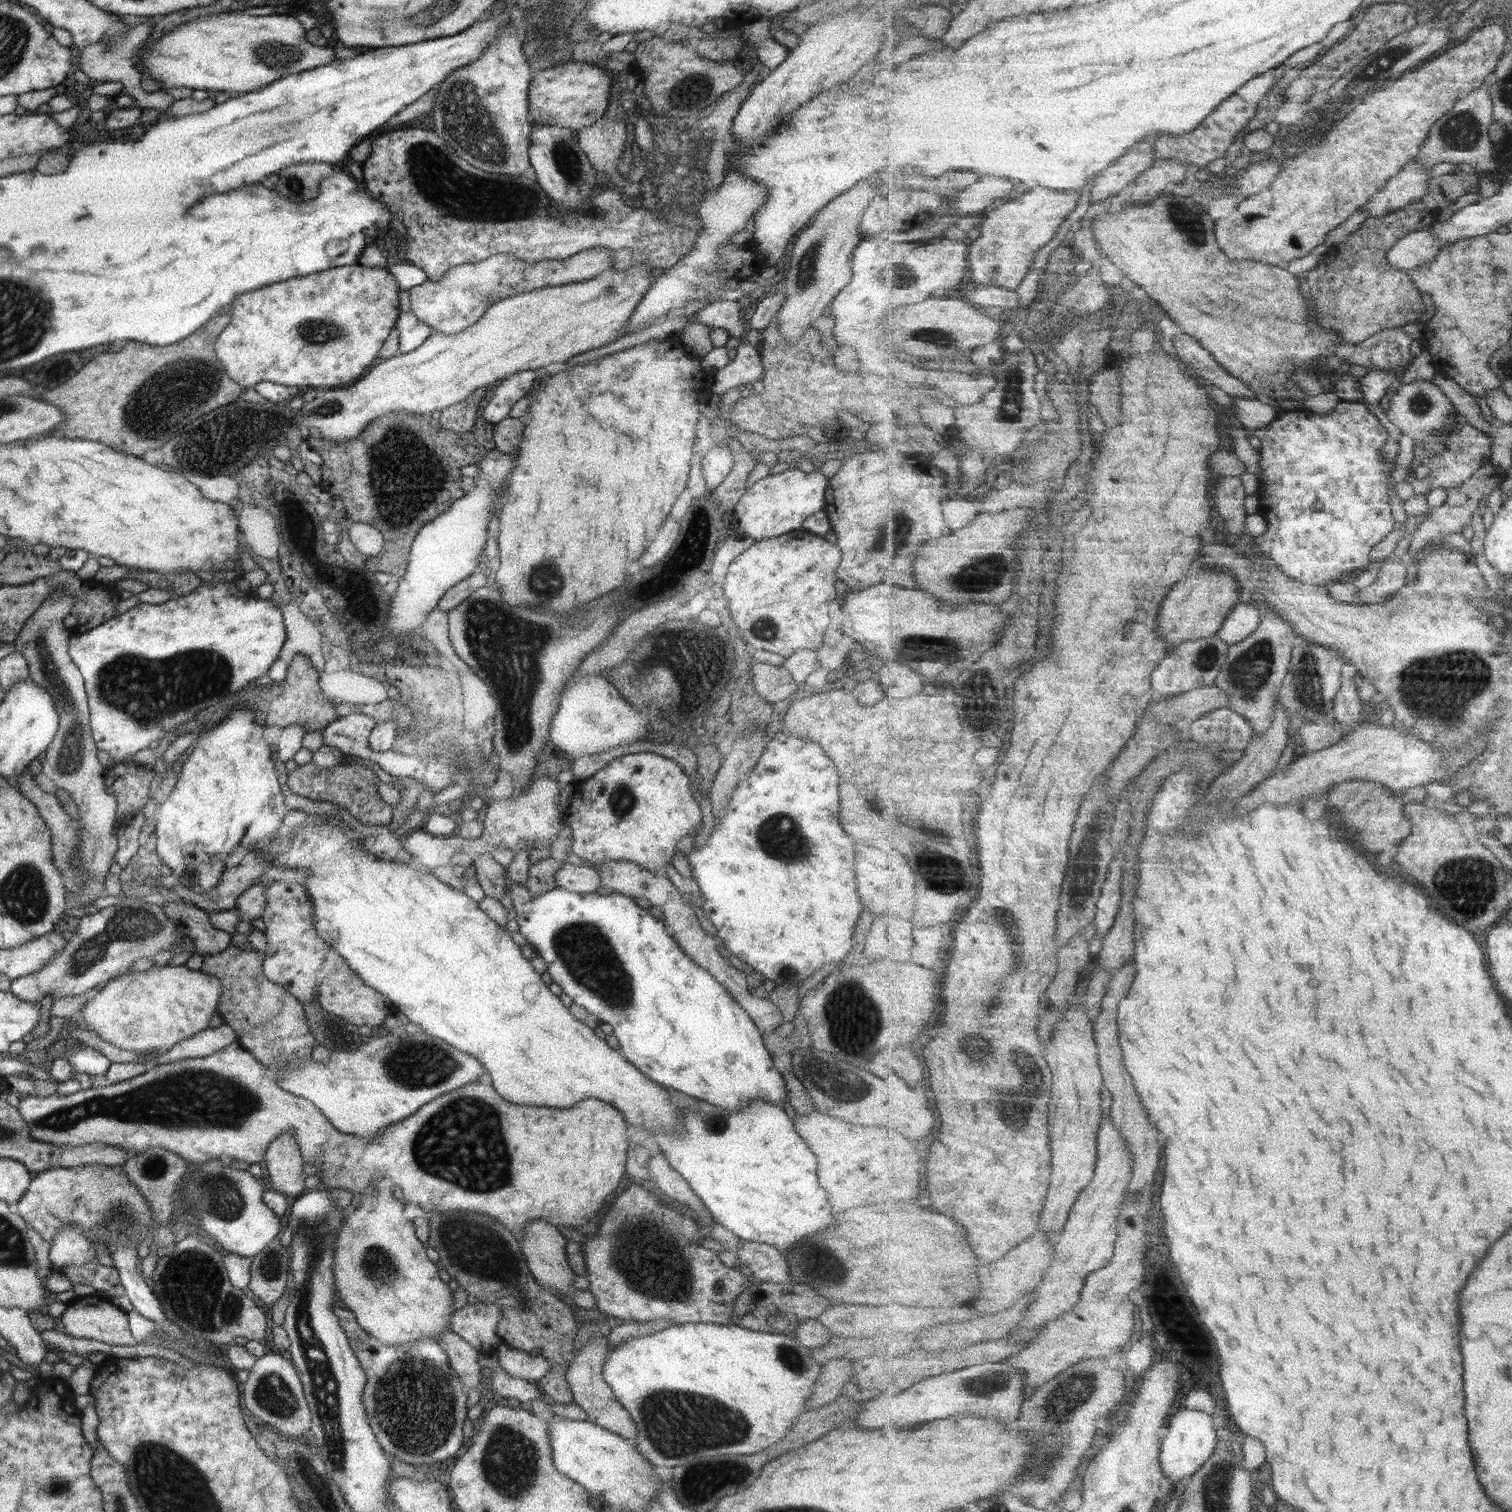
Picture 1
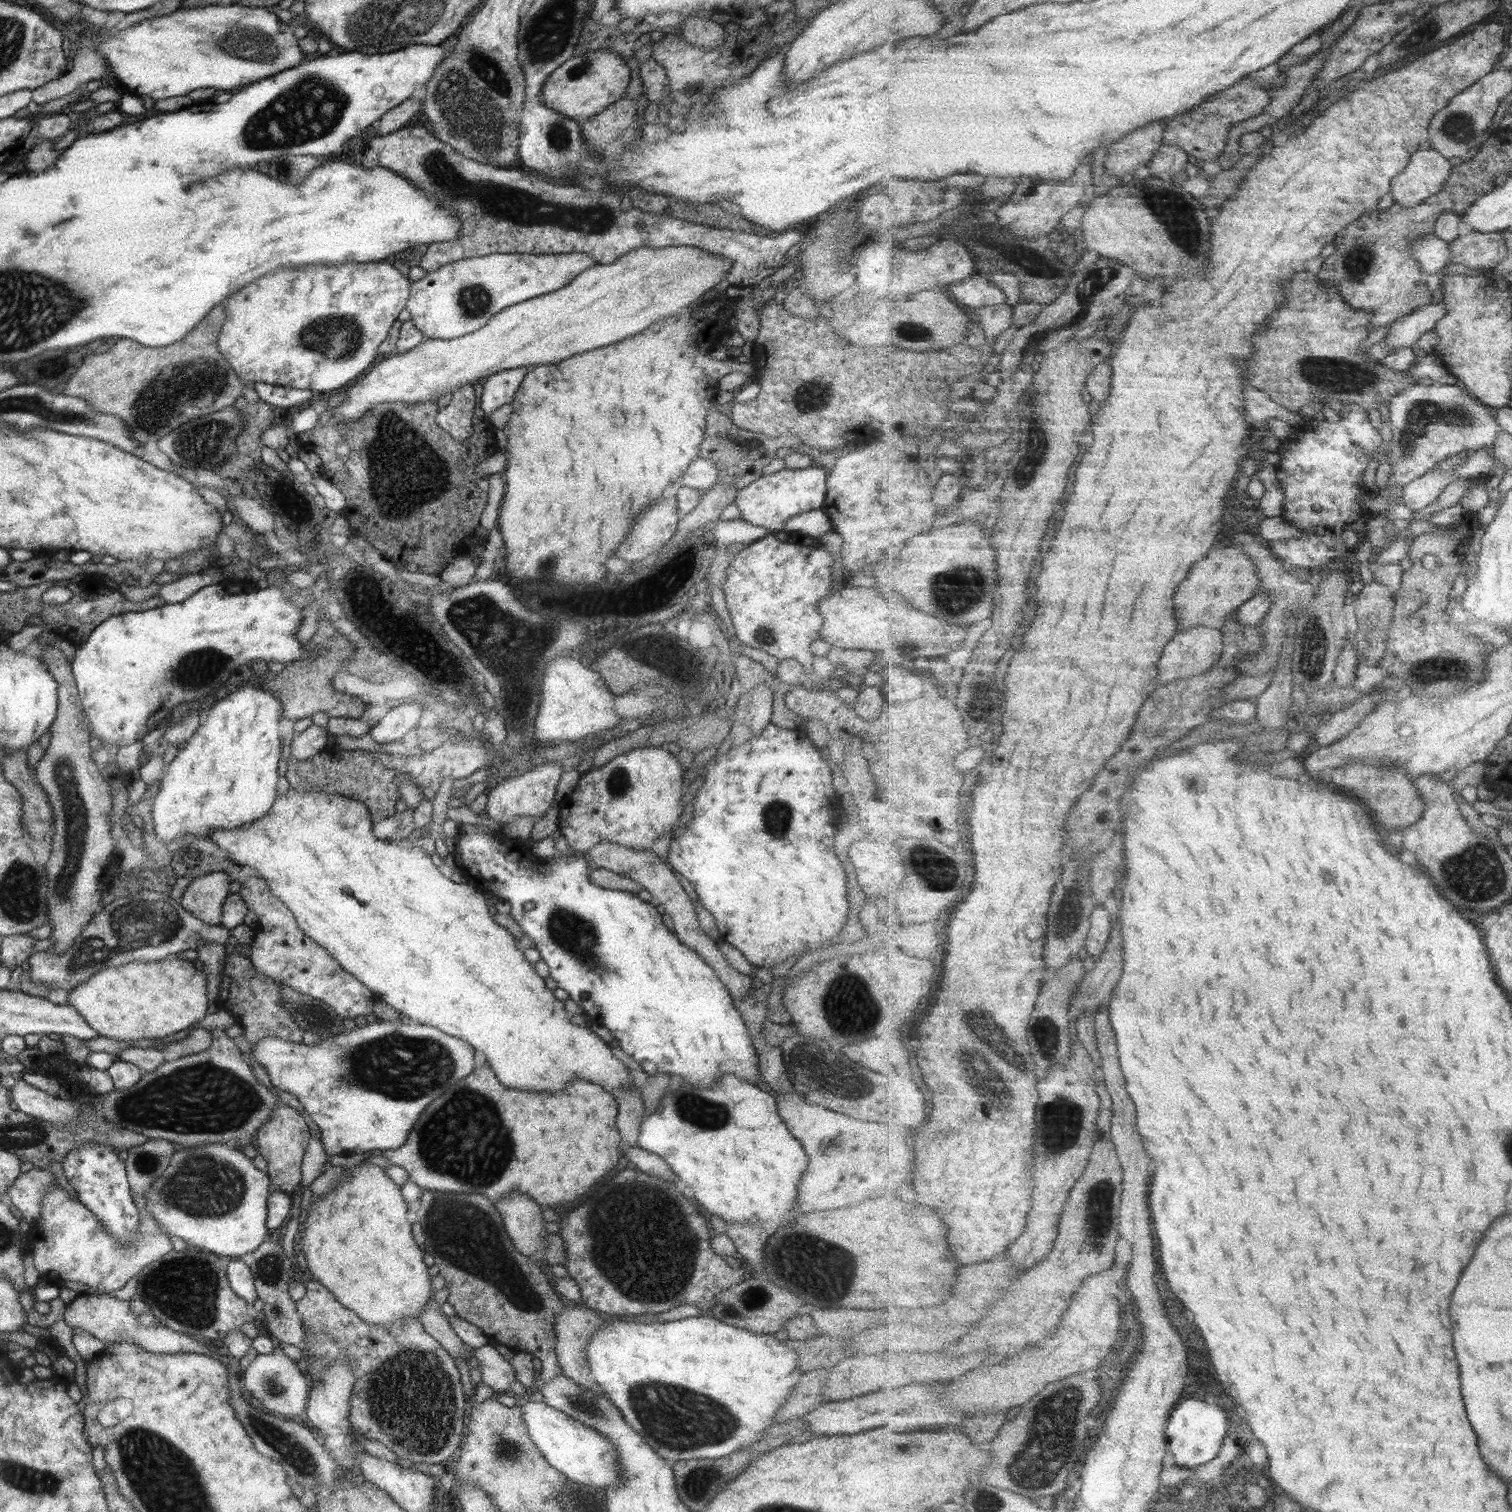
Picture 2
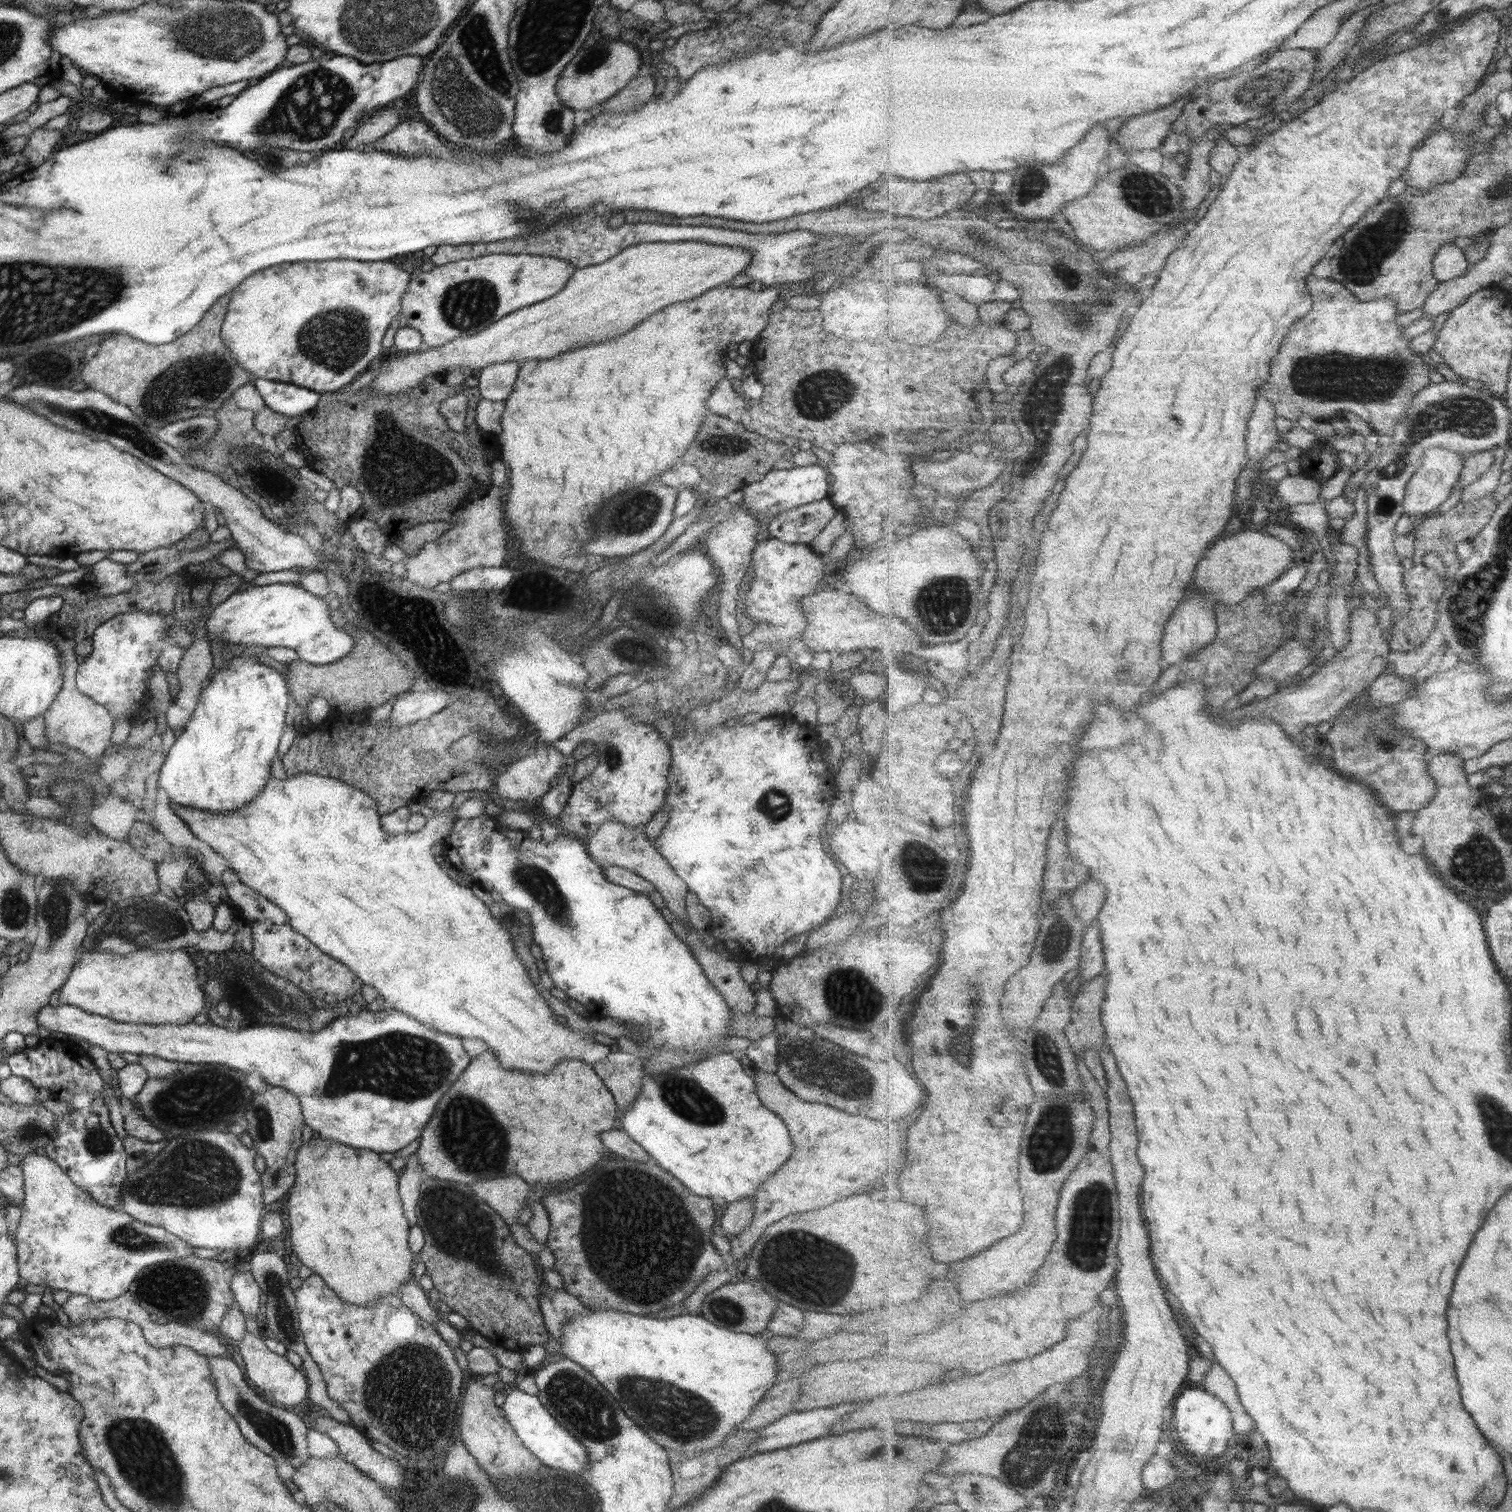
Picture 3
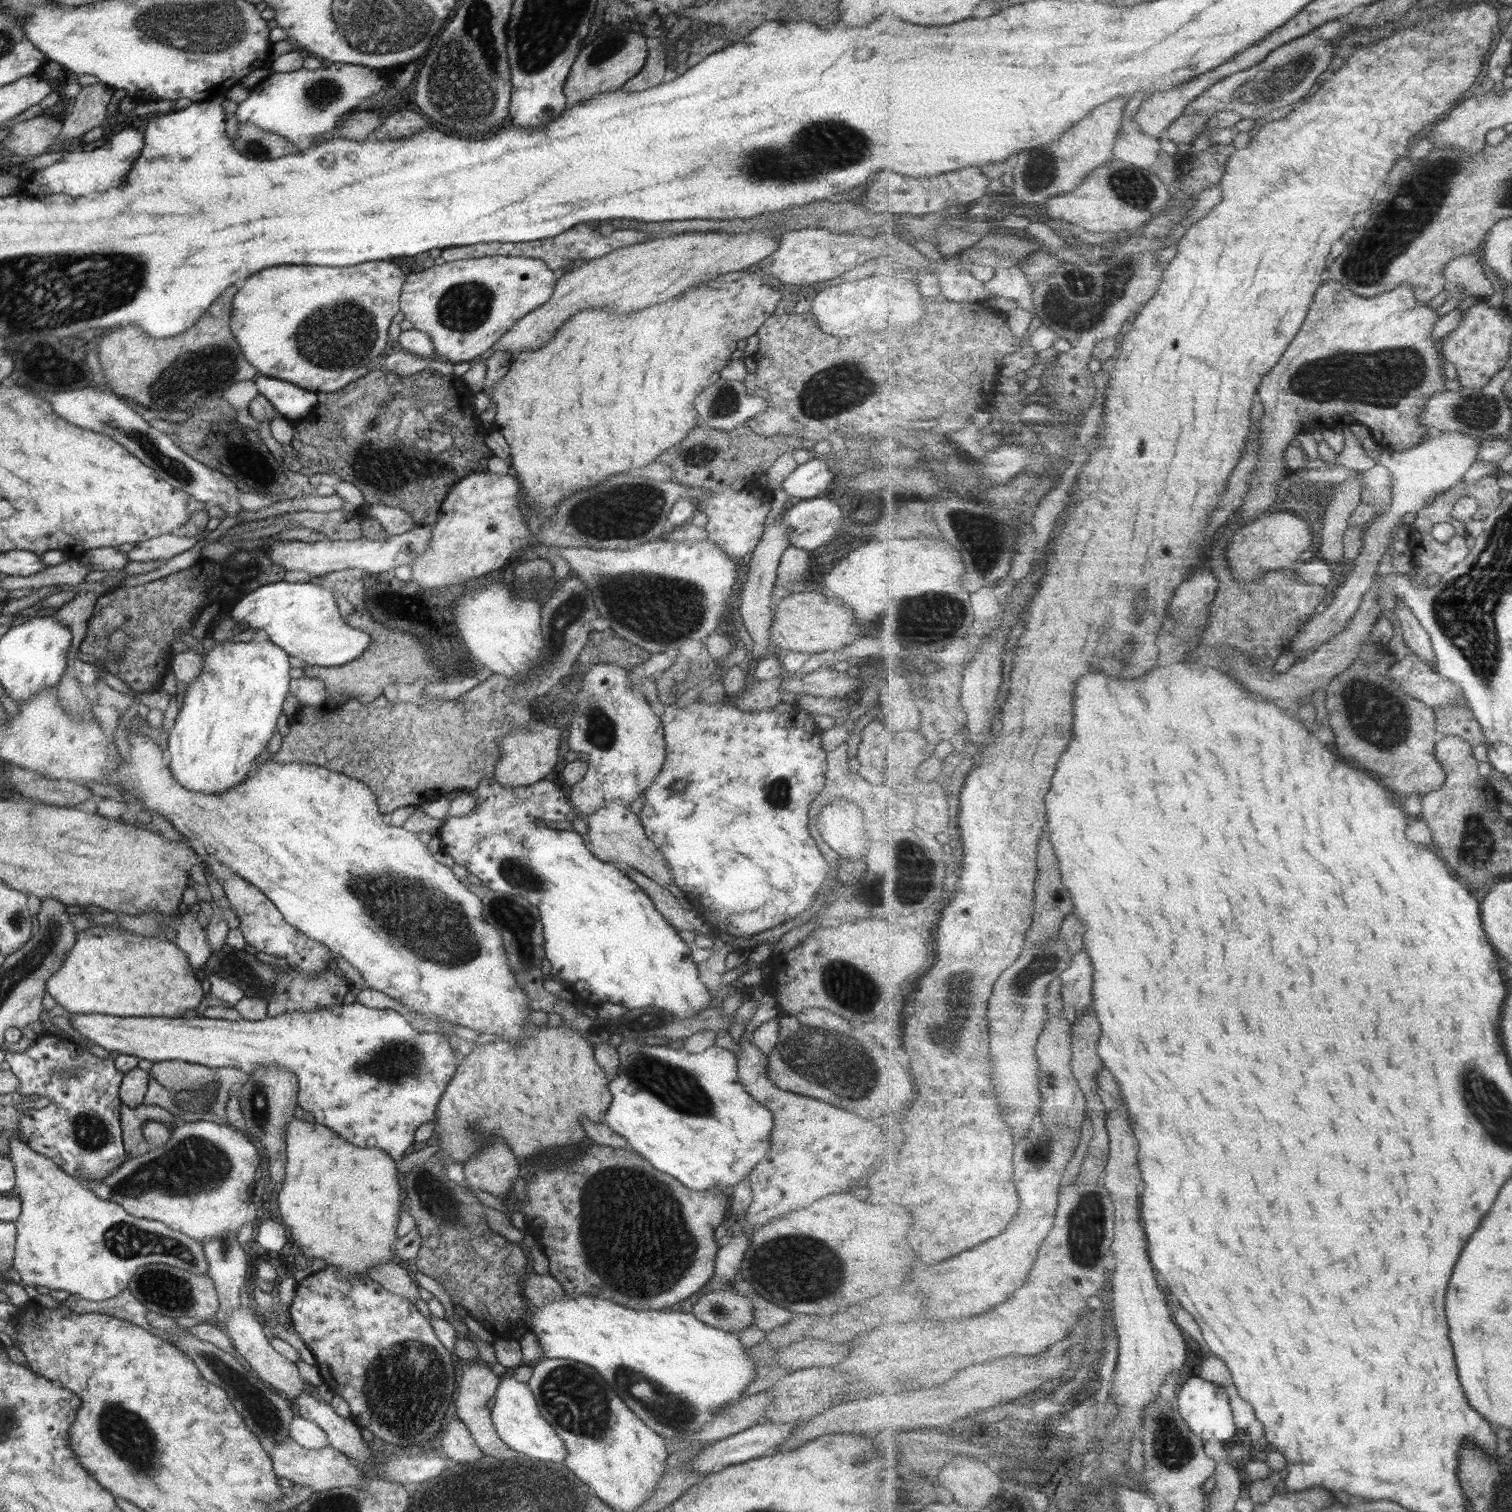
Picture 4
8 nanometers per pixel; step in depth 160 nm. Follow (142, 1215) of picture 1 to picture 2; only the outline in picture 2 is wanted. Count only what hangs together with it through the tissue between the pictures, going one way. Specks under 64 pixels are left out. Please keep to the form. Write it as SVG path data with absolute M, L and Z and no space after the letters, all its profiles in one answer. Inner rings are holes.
M33 1168L19 1173L6 1192L7 1203L13 1204L21 1212L29 1225L40 1221L42 1196L50 1186L54 1186L55 1178L50 1171Z

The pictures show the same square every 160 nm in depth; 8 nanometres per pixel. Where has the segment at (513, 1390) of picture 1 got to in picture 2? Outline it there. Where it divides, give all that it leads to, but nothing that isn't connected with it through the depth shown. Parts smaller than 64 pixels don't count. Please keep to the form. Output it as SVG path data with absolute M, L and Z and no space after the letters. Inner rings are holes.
M490 1344L481 1346L470 1355L475 1357L481 1372L481 1384L487 1384L492 1392L509 1391L509 1386L516 1381L516 1374L509 1364L504 1360Z

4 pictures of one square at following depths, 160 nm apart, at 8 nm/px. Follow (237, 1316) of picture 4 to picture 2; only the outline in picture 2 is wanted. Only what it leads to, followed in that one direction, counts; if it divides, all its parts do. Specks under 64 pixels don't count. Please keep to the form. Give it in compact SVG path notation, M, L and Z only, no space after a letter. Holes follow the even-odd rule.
M277 1345L271 1353L257 1355L245 1371L240 1373L240 1380L244 1396L258 1405L260 1410L272 1413L273 1417L297 1420L306 1409L309 1383L296 1364Z

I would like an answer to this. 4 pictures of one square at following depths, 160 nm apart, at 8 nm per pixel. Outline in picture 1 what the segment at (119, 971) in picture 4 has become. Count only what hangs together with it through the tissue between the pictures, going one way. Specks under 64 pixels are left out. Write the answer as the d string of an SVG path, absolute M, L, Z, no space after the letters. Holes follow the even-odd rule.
M167 964L107 981L92 992L80 1011L86 1028L101 1040L121 1050L152 1054L205 1030L221 996L220 980L212 974Z

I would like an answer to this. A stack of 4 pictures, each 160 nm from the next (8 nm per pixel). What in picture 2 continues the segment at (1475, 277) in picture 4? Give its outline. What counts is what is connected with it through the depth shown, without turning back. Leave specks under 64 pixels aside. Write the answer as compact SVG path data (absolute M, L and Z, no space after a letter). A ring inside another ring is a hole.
M1434 233L1419 237L1412 246L1412 254L1420 262L1425 275L1439 274L1452 264L1450 242L1441 240Z

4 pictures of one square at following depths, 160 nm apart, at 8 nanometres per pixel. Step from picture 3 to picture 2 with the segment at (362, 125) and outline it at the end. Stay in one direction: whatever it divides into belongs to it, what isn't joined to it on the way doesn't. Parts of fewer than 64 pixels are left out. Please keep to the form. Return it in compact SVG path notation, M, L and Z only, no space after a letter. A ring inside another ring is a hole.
M418 87L411 93L411 96L407 97L407 100L404 100L401 104L394 106L391 110L383 114L383 116L377 120L379 128L377 128L377 132L375 132L373 136L389 134L403 128L405 122L411 120L413 114L421 108L425 94L425 87Z

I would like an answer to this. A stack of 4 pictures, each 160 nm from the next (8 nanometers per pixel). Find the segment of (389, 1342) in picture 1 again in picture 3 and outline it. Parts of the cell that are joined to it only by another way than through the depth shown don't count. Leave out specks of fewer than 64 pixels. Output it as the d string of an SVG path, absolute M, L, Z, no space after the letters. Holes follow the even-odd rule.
M318 1136L296 1152L294 1169L296 1184L289 1190L287 1220L292 1251L303 1266L320 1276L323 1283L345 1303L371 1305L377 1299L395 1295L401 1285L413 1281L416 1255L408 1247L409 1223L403 1214L398 1195L398 1173L379 1154L355 1149L344 1144L332 1144Z

